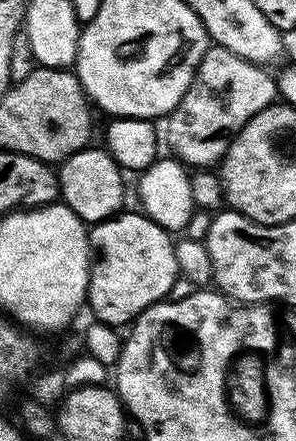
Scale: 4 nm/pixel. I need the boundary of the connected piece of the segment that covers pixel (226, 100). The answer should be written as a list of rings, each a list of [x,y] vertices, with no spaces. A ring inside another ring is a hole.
[[[217,45],[211,46],[204,53],[200,65],[196,69],[194,79],[190,82],[190,87],[184,93],[184,97],[174,106],[174,110],[165,116],[166,135],[164,131],[164,143],[171,147],[173,154],[187,168],[190,169],[210,169],[221,160],[226,154],[230,143],[238,136],[238,131],[250,118],[260,109],[270,106],[275,102],[278,95],[278,85],[273,74],[269,75],[269,70],[263,69],[259,64],[250,63],[246,59],[241,59],[236,53]]]

